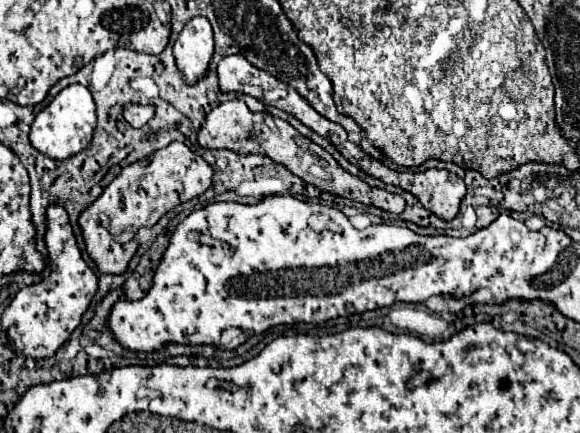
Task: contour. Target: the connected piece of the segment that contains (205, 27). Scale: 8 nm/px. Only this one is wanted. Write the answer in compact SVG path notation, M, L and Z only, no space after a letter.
M204 16L186 22L174 44L176 66L188 84L194 84L204 76L212 60L212 26Z

